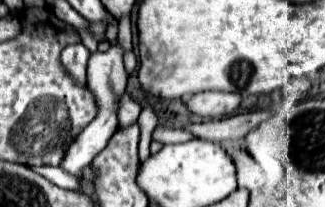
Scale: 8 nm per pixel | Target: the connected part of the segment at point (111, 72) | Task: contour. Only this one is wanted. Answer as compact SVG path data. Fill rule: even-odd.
M111 41L109 51L105 53L93 53L89 57L89 67L87 67L87 87L93 91L93 97L97 99L97 117L79 133L79 137L69 145L65 159L61 167L77 177L81 177L81 169L93 161L97 153L101 153L109 139L113 137L113 131L117 131L119 121L117 121L117 99L125 93L125 83L127 83L127 71L123 67L123 49L119 47L119 41Z

